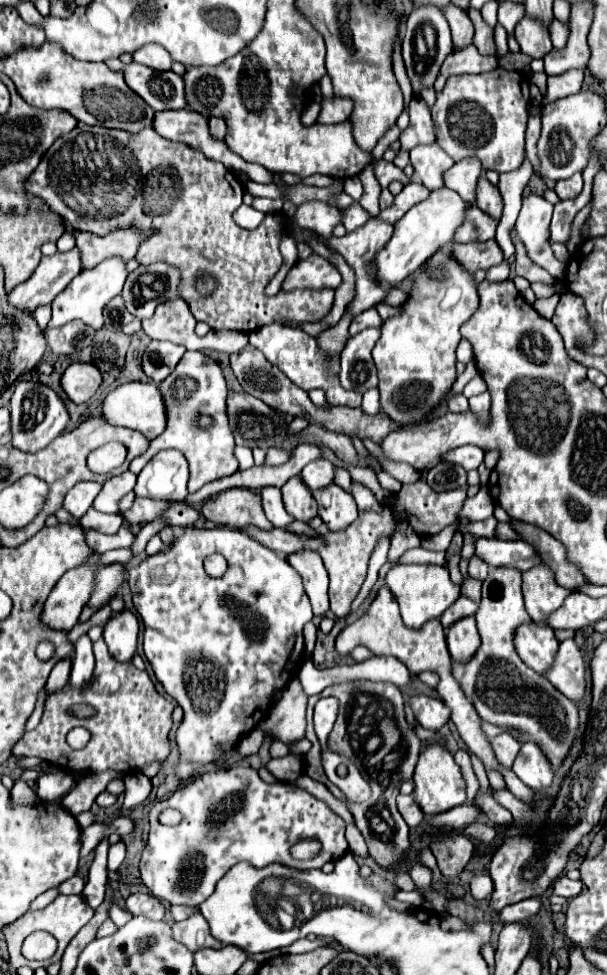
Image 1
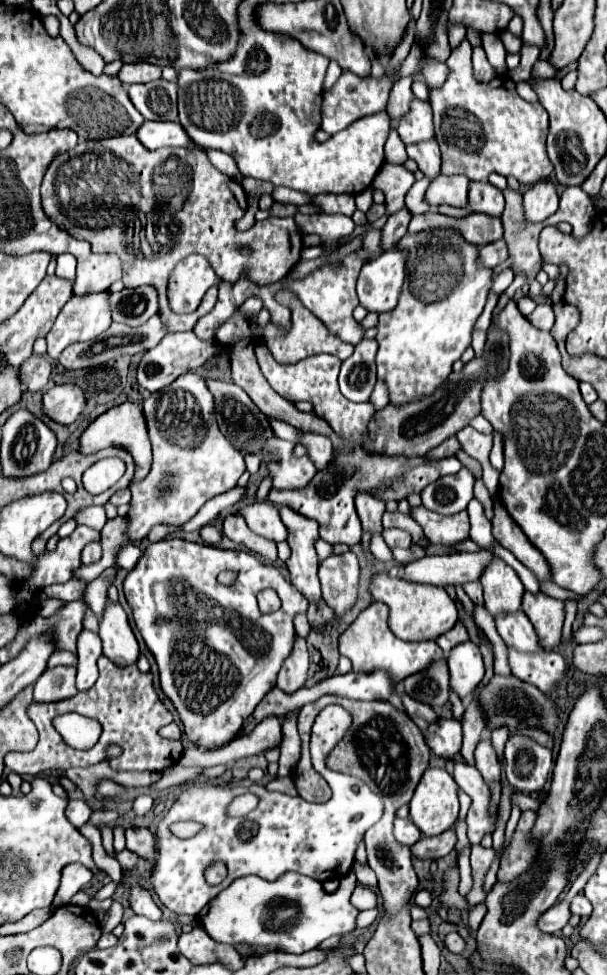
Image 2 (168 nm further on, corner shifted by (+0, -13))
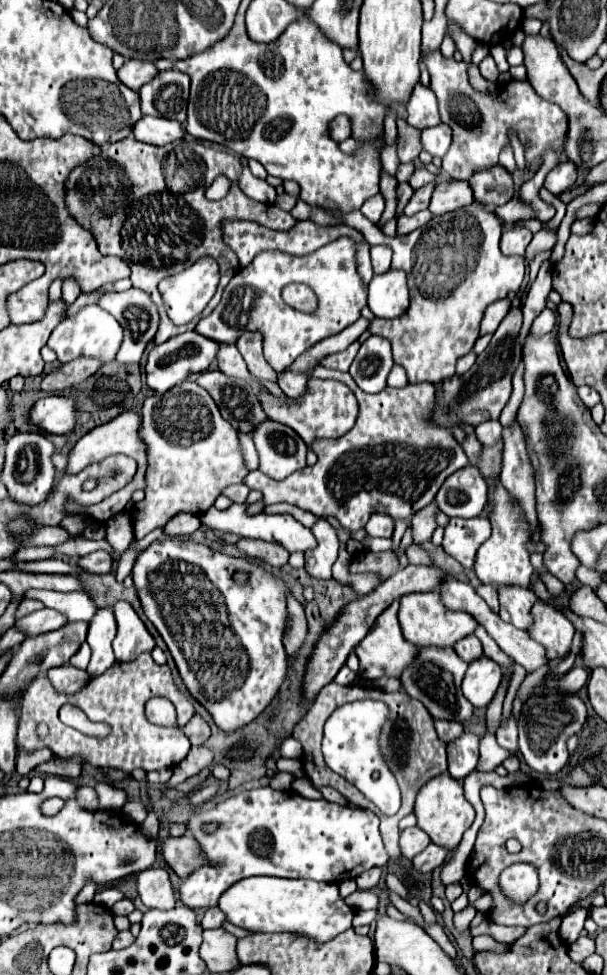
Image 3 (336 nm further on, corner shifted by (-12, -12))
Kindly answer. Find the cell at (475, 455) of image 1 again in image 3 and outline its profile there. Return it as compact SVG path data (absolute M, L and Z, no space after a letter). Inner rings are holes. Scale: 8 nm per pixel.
M314 366L308 374L284 370L278 386L290 398L300 398L306 392L310 378L334 378L344 382L358 398L358 418L352 430L336 440L322 440L312 446L318 456L314 466L294 472L286 480L272 480L264 472L254 470L244 478L250 490L260 490L264 504L288 502L318 518L336 518L340 522L340 544L350 540L352 532L366 526L374 512L390 514L392 518L408 518L428 506L442 482L456 470L468 466L462 446L448 430L428 422L434 402L434 384L408 384L404 388L384 388L378 394L362 392L348 372Z

